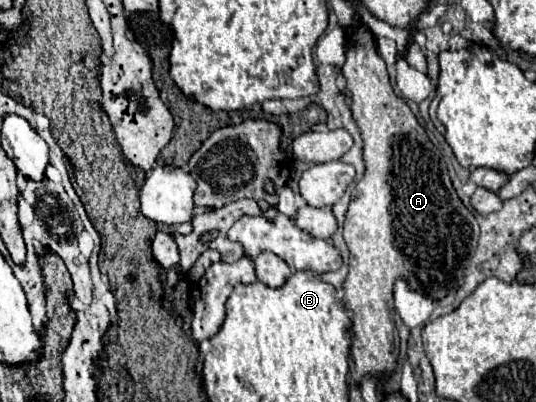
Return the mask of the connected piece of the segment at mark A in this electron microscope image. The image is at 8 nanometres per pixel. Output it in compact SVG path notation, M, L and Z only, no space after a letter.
M355 17L357 25L351 31L347 43L345 63L341 73L347 81L351 93L351 115L357 123L363 139L363 159L365 175L357 183L349 209L343 223L343 239L349 247L349 273L343 283L343 305L353 313L351 317L351 351L349 367L353 381L361 381L365 373L393 373L399 357L399 335L393 321L393 283L403 277L411 283L411 289L423 289L435 299L453 297L455 281L465 273L467 259L477 249L479 223L475 215L457 197L447 167L441 159L439 149L429 141L425 129L417 123L413 111L407 103L393 93L389 85L389 75L385 71L385 61L377 53L377 43L371 29Z

